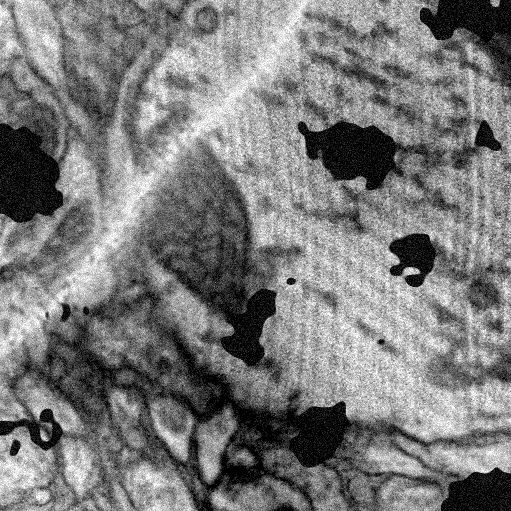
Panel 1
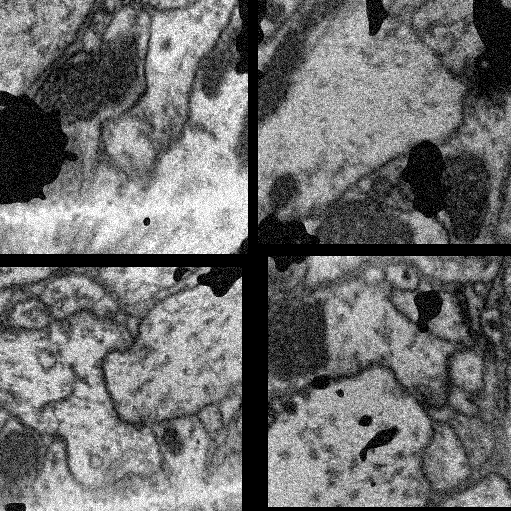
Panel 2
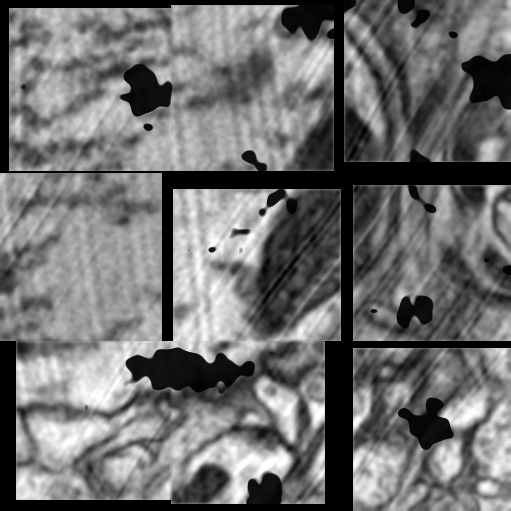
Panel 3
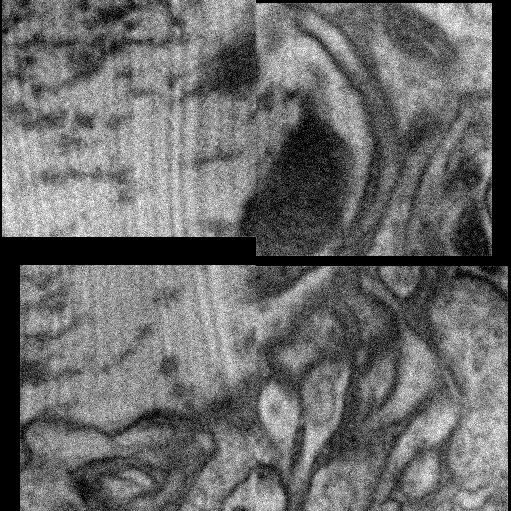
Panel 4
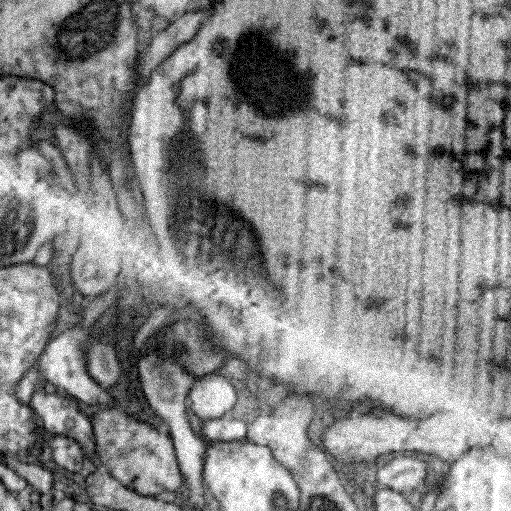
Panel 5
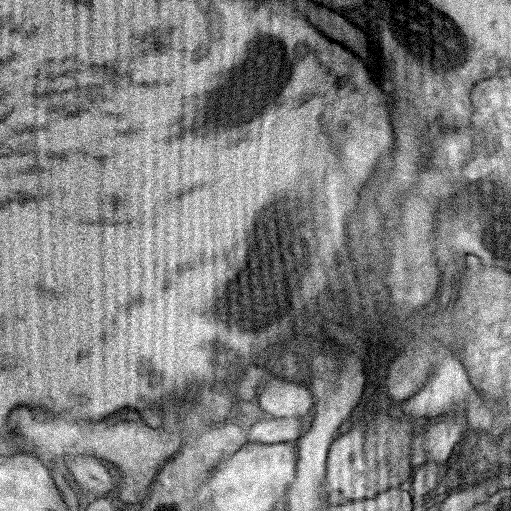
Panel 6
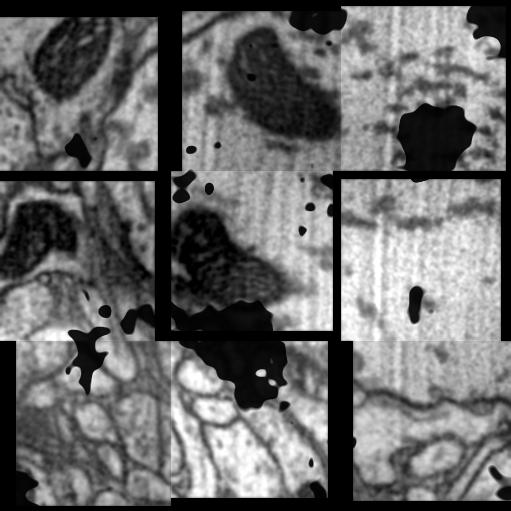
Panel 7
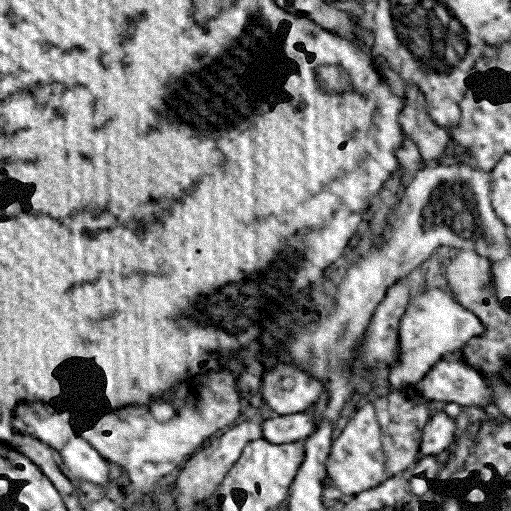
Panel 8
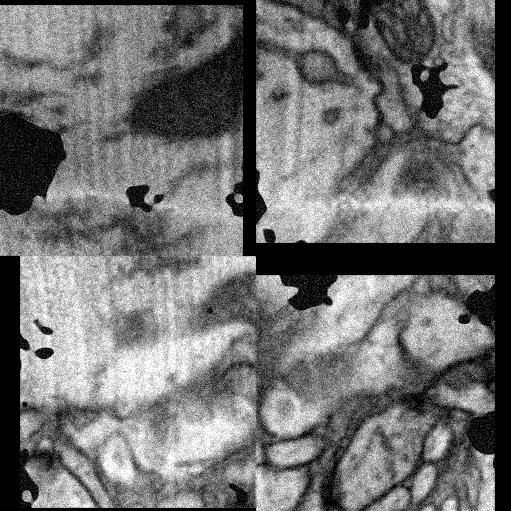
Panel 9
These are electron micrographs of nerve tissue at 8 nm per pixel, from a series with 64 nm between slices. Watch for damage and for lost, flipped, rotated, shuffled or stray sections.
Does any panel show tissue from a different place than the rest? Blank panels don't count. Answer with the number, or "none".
2

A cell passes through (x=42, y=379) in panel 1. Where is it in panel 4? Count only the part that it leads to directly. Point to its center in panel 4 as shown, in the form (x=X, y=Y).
(x=431, y=430)

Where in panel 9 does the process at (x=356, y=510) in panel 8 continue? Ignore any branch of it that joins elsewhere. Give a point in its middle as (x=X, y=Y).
(x=397, y=499)

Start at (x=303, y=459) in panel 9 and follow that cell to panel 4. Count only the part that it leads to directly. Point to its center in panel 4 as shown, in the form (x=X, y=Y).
(x=256, y=454)

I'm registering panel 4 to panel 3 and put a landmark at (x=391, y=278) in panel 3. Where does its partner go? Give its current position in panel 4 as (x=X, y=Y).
(x=365, y=246)

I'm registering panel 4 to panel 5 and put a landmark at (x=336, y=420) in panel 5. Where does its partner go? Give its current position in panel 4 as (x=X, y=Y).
(x=188, y=431)

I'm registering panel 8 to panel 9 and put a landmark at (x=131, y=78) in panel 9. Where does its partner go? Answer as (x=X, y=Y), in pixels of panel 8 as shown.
(x=156, y=66)

